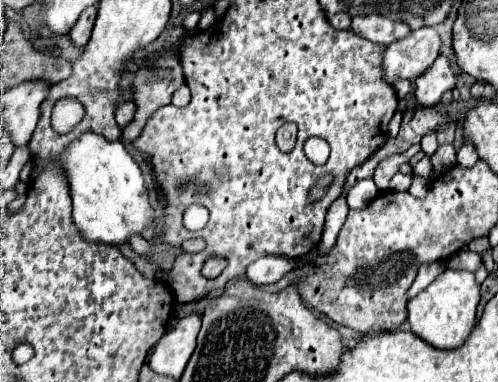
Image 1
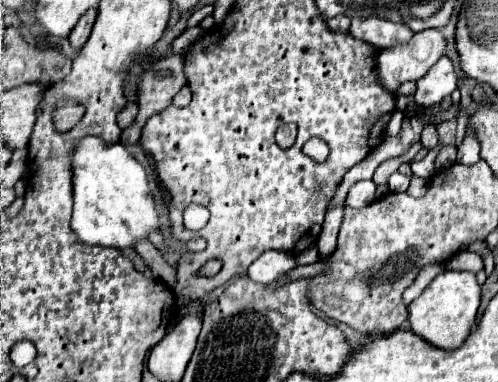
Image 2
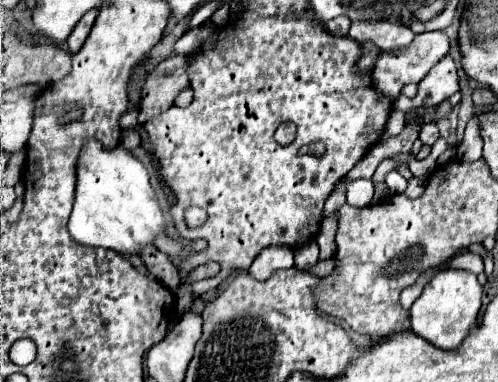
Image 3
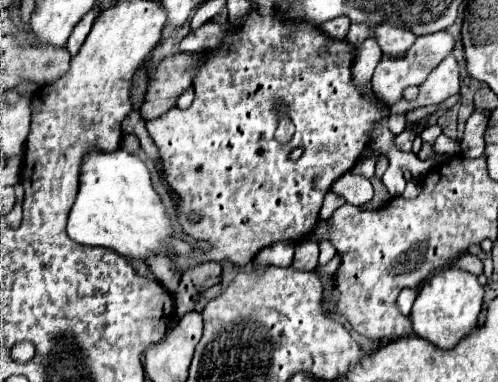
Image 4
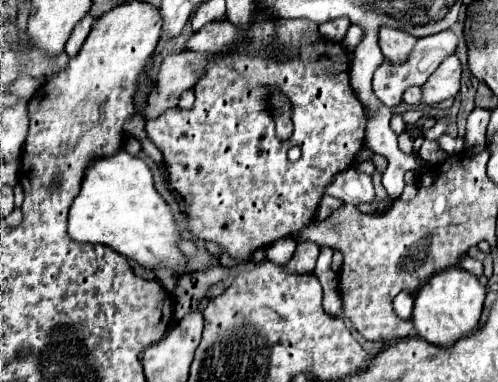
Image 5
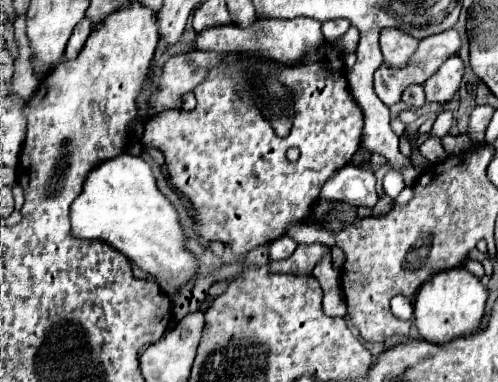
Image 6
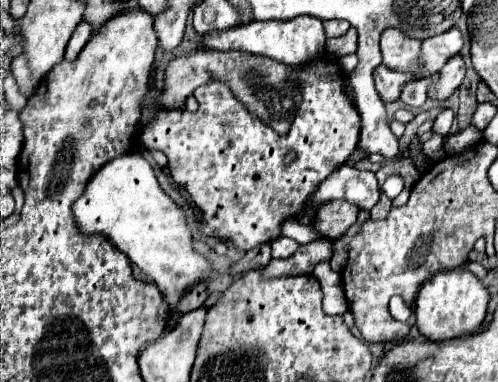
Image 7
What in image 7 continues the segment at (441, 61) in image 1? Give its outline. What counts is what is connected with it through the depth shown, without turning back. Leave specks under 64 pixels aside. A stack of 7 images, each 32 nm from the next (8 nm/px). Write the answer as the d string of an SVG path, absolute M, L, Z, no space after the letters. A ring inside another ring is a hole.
M454 56L446 62L446 66L440 70L440 80L438 84L434 84L428 92L430 98L438 98L438 100L446 100L464 80L466 76L466 64L462 60L462 56Z

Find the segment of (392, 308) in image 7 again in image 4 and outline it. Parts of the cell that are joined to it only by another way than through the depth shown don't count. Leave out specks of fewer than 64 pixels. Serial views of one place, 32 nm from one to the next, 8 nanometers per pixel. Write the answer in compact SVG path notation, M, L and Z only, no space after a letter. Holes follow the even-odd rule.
M402 290L400 292L400 296L396 300L396 306L398 306L402 316L410 316L410 310L412 310L412 304L416 300L416 294L418 294L418 290Z

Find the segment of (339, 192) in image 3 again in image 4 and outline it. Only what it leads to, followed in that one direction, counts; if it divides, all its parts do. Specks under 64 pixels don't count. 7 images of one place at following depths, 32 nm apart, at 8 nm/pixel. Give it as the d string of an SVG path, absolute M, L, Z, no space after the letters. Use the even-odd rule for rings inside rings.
M332 192L327 193L324 198L322 208L319 213L319 220L327 220L332 216L335 210L345 204L344 198Z

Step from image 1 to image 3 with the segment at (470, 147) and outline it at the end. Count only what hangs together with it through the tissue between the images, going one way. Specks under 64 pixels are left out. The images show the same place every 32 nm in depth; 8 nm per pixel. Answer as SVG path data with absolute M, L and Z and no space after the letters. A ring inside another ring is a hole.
M474 114L466 126L466 132L464 132L464 138L458 146L458 156L460 160L478 160L482 158L482 136L480 136L480 116Z

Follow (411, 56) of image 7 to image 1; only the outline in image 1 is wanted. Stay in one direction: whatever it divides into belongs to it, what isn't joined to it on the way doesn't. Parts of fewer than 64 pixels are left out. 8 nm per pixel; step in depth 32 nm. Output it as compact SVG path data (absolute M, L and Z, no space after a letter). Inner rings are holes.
M370 14L370 16L356 16L352 18L352 32L374 42L374 44L384 44L390 46L398 38L404 38L410 34L408 24L404 22L392 22L386 16Z

